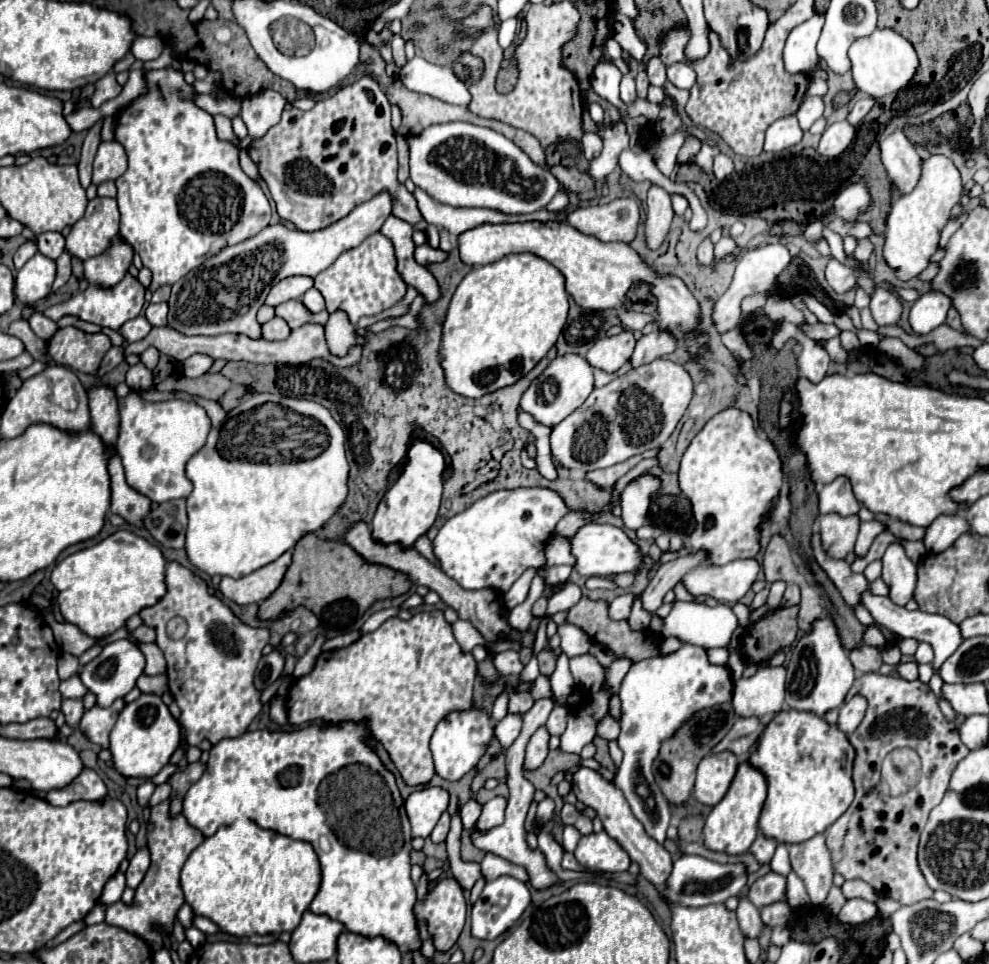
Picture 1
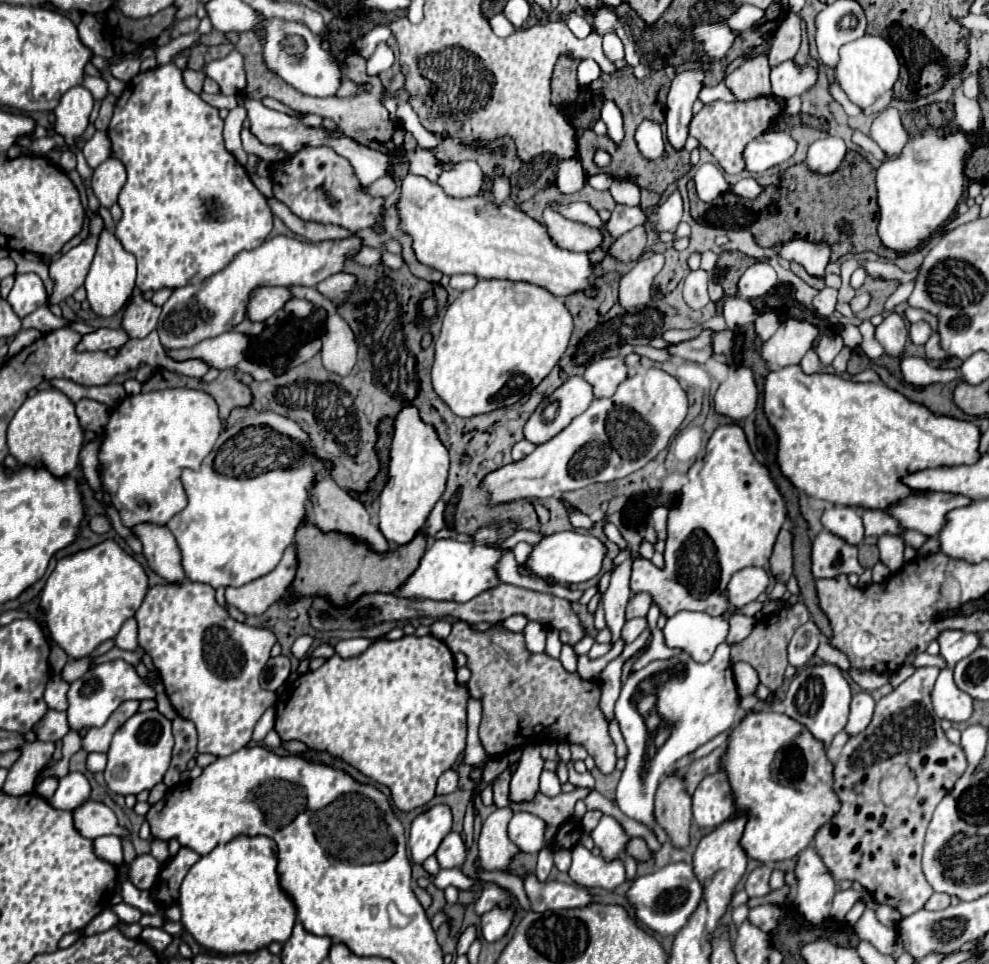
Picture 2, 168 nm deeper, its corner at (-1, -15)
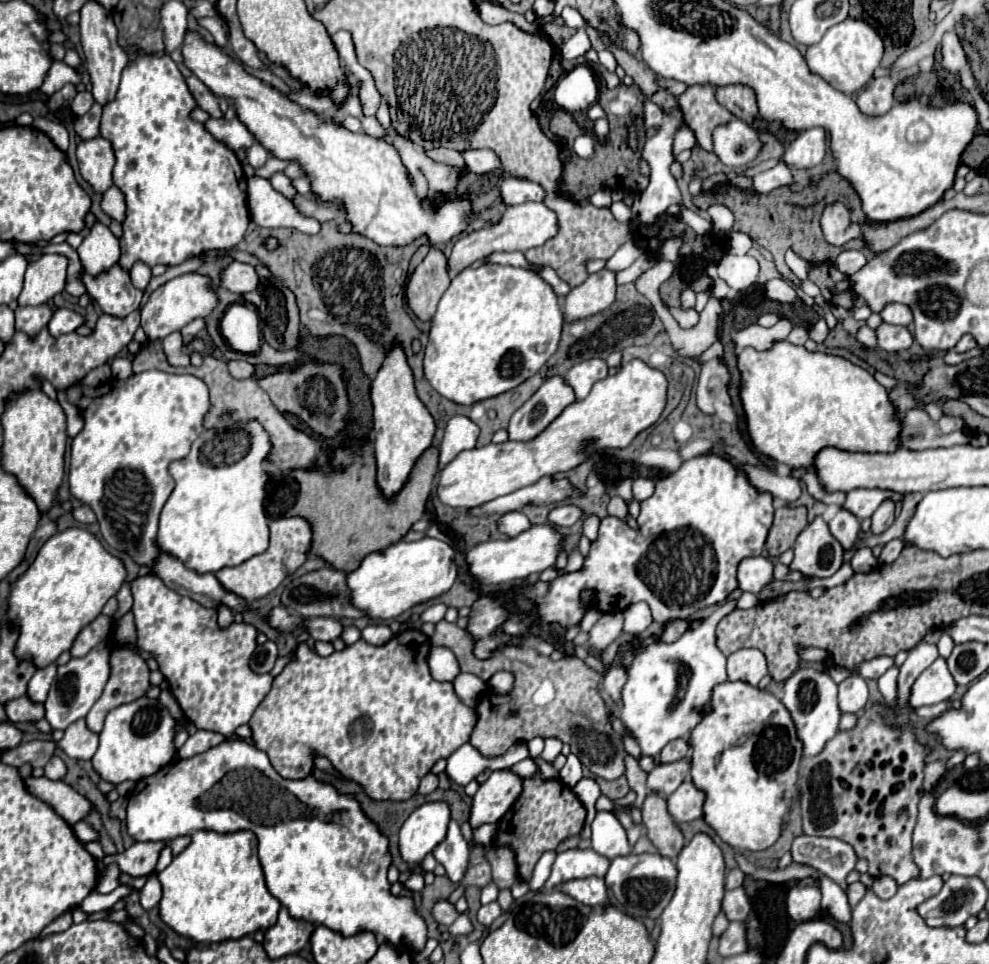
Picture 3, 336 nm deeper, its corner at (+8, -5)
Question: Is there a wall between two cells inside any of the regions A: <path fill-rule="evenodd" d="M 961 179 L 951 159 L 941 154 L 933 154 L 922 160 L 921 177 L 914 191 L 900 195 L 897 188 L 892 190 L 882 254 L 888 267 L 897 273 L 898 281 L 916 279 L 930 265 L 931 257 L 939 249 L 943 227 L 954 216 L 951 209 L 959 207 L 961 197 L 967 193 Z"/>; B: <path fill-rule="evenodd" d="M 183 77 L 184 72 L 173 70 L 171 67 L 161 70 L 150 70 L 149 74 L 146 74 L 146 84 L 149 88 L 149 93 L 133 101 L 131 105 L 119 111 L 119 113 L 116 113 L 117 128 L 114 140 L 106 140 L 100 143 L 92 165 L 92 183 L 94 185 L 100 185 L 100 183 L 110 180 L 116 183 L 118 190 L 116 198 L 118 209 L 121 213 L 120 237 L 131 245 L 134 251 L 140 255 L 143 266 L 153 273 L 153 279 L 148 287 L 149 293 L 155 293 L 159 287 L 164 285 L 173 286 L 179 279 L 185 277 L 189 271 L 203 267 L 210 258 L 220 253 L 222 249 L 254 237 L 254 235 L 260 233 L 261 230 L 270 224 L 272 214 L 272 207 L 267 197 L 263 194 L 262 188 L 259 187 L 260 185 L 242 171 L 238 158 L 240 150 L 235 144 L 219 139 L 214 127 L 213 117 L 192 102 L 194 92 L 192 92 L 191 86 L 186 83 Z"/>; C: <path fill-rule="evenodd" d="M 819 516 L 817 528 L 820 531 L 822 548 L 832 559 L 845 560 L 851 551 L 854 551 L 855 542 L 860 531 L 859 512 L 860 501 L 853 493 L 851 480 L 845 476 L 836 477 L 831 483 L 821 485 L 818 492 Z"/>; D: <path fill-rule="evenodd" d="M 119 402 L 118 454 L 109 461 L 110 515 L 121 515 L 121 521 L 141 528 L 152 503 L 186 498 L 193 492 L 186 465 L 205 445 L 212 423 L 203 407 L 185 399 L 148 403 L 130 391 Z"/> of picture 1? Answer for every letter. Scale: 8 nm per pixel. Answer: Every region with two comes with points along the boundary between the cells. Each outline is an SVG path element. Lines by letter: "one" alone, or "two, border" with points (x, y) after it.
A: one
B: two, border (114, 140), (124, 148), (127, 156), (126, 168), (115, 181)
C: two, border (820, 514), (828, 512), (836, 512), (841, 515), (856, 514)
D: two, border (117, 454), (128, 485), (144, 494), (152, 502)

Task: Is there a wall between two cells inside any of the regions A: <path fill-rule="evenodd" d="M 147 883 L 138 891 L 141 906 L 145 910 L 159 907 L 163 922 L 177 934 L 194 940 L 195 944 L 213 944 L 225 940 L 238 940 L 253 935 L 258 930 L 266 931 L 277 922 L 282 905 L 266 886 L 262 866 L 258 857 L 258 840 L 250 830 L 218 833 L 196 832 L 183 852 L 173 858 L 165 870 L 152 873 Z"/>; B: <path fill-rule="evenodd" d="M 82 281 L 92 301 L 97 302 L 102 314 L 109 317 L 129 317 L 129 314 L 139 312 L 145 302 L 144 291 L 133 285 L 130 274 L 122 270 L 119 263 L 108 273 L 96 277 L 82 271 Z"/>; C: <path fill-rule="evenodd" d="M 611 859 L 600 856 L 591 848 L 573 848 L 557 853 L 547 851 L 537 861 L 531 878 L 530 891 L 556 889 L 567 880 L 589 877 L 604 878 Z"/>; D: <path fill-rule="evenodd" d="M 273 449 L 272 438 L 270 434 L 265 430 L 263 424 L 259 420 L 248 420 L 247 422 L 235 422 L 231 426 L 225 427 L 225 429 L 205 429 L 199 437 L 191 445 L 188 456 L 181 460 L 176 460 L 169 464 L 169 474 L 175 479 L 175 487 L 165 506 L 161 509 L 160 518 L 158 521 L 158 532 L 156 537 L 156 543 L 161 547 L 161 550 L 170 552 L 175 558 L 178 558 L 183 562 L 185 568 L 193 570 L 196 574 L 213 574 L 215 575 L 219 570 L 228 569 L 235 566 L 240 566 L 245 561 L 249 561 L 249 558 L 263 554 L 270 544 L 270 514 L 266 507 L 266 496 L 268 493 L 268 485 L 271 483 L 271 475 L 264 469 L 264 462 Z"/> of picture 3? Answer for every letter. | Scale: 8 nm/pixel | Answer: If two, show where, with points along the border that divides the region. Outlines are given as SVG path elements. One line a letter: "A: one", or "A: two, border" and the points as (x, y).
A: two, border (156, 873), (155, 876), (161, 887), (158, 906)
B: one
C: two, border (557, 853), (550, 873), (543, 884), (544, 888)
D: one

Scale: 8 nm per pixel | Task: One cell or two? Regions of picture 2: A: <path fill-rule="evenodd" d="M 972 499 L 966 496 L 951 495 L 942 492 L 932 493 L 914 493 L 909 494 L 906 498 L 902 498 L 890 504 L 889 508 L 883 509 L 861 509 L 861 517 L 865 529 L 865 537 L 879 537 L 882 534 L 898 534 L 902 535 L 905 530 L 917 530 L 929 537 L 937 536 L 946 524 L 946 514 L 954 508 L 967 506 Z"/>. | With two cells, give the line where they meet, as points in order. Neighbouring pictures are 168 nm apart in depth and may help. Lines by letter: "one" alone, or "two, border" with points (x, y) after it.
A: two, border (883, 510), (895, 519), (903, 531)

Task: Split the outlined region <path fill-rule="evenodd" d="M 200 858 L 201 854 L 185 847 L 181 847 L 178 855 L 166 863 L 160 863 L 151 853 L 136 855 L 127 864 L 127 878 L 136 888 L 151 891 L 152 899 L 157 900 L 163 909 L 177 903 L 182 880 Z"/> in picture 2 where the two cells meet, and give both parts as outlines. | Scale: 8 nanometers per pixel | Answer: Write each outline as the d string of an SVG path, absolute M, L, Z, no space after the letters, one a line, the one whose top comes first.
M181 847L176 857L169 858L163 863L159 879L151 889L152 899L157 900L161 909L177 903L182 880L200 858L201 854L190 848Z
M151 853L136 855L134 860L127 864L127 878L136 888L151 891L154 883L159 879L162 868L163 863L154 858Z

